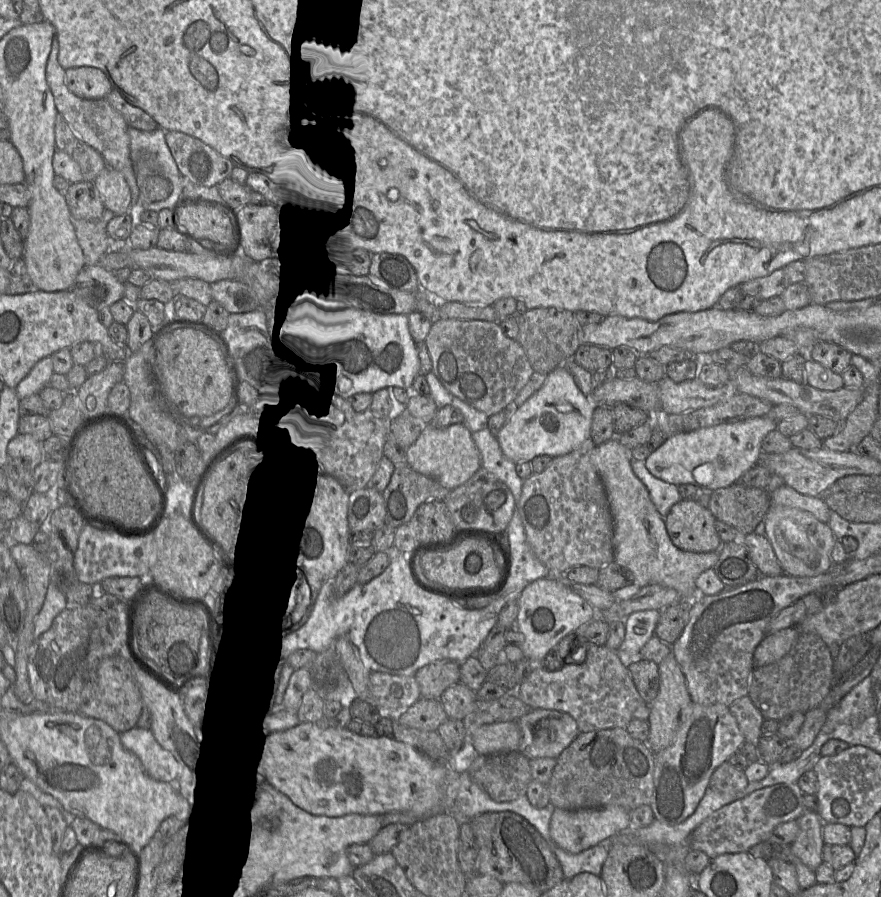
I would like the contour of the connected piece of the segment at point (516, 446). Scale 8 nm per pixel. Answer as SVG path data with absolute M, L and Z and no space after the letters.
M559 366L548 373L545 383L537 392L512 412L508 421L496 435L496 439L504 455L515 463L531 462L540 455L562 456L579 448L591 437L595 406L591 398L578 388L569 370L564 366Z

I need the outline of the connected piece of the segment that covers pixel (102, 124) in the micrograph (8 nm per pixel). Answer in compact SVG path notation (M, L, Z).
M55 32L46 66L46 80L54 97L57 112L65 119L77 136L103 156L108 167L115 169L124 176L131 190L131 207L133 207L139 197L139 187L136 180L134 164L130 157L128 125L122 115L105 98L83 99L74 95L68 89L65 83L65 70L58 62L58 54L59 44Z

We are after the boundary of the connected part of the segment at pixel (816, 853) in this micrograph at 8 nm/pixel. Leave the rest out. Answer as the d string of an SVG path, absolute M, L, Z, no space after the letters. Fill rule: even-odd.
M805 811L797 820L799 834L790 845L792 853L813 871L823 862L824 823L815 811Z

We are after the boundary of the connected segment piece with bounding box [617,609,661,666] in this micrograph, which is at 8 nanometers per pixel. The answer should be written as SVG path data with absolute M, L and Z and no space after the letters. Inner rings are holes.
M656 609L642 610L630 614L625 620L625 638L617 650L623 664L640 656L643 646L655 635L655 629L661 616Z

